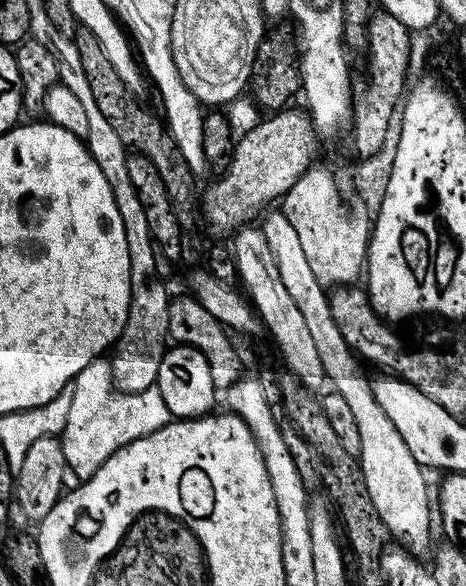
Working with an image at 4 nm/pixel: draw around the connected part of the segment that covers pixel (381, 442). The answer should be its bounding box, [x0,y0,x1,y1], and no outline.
[260,210,432,559]

